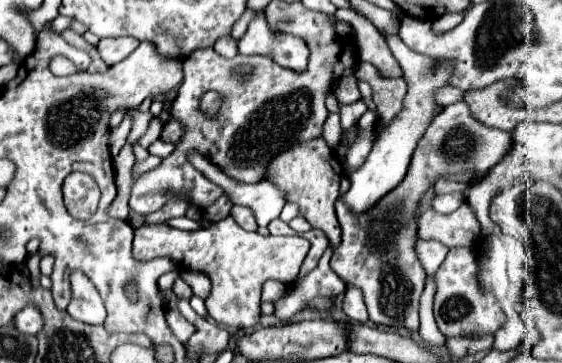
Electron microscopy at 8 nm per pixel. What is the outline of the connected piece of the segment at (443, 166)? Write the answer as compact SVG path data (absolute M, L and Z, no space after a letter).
M456 102L444 106L444 110L438 114L438 120L430 124L430 132L426 132L426 136L422 136L418 142L402 184L380 198L378 204L362 216L350 212L350 208L344 204L342 196L350 188L350 180L341 178L336 214L342 226L342 242L330 258L330 266L348 286L362 290L372 322L418 330L418 300L426 278L426 272L414 250L418 240L420 200L440 178L464 174L466 170L474 174L488 172L508 154L512 148L510 142L512 132L482 124L472 116L466 102Z

